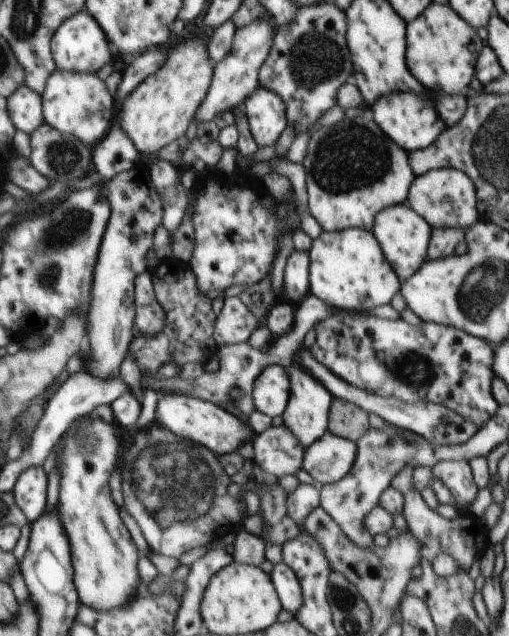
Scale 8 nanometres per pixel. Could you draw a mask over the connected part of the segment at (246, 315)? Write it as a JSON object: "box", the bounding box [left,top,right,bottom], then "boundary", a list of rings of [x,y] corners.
{"box":[213,297,258,346],"boundary":[[[225,297],[222,311],[215,320],[213,337],[218,346],[248,341],[258,324],[240,297]]]}

